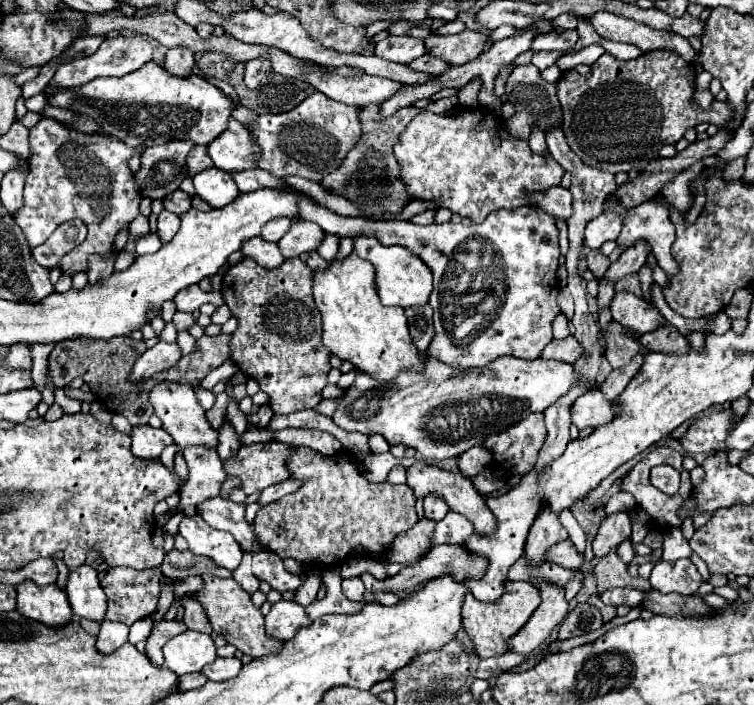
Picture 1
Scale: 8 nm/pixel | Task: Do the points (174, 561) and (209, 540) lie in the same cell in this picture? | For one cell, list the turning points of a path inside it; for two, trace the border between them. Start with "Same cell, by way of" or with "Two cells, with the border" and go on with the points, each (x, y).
Two cells, with the border (188, 550), (192, 551), (195, 555), (204, 555), (205, 557), (210, 557), (220, 568), (225, 568), (226, 570), (232, 572)

